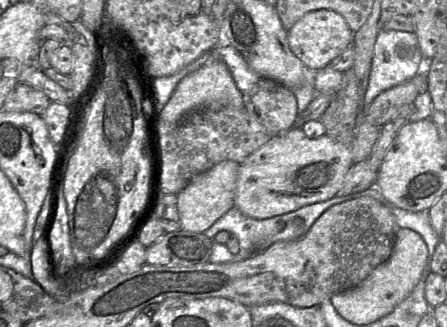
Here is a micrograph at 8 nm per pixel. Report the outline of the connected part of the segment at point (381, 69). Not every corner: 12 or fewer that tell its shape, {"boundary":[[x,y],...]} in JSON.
{"boundary":[[382,29],[374,45],[370,105],[424,67],[414,32]]}

